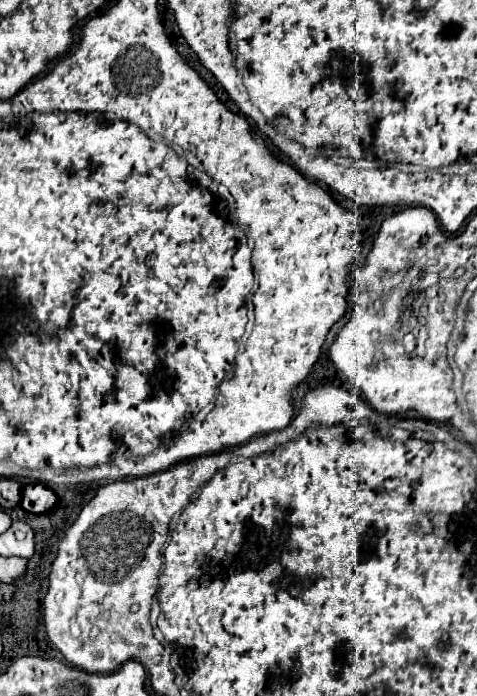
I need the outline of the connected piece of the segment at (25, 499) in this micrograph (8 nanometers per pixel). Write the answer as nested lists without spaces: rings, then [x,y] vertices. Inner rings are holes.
[[[26,485],[24,493],[22,493],[22,503],[20,505],[28,513],[42,515],[42,513],[52,511],[56,503],[58,503],[58,497],[56,497],[56,493],[52,489],[44,487],[44,485]]]

